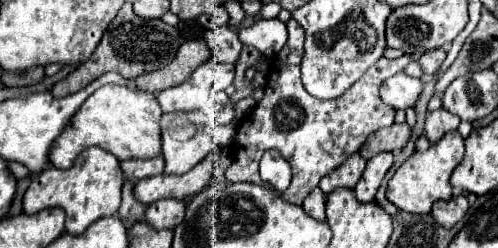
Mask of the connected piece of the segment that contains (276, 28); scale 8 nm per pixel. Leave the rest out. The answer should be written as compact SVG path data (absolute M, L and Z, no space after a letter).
M277 18L259 20L257 24L243 28L239 32L239 40L247 46L257 48L263 56L275 58L277 52L283 50L283 44L287 40L287 26Z

